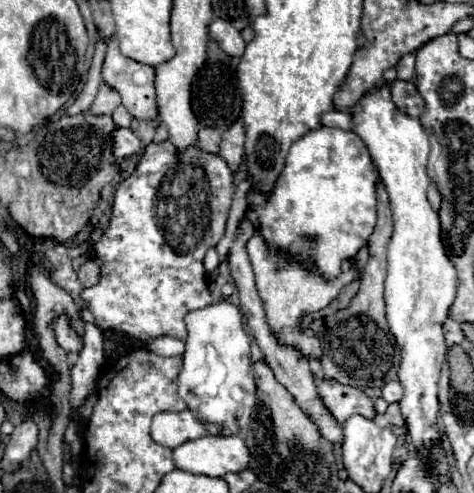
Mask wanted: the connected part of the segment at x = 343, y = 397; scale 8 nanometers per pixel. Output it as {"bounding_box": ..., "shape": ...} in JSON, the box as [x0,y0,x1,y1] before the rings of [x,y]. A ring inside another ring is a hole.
{"bounding_box":[316,379,376,423],"shape":[[[316,379],[316,387],[318,387],[318,393],[320,393],[324,405],[330,409],[330,413],[340,423],[344,423],[354,413],[364,415],[368,419],[376,417],[374,401],[370,397],[366,397],[362,389],[342,385],[334,379],[326,379],[326,381]]]}

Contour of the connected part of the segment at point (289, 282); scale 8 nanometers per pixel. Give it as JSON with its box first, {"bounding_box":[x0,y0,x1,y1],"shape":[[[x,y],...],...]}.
{"bounding_box":[248,231,356,359],"shape":[[[256,231],[254,237],[248,241],[248,255],[254,267],[254,275],[256,275],[256,287],[258,293],[264,301],[264,311],[266,311],[266,319],[268,325],[272,329],[272,333],[276,335],[280,345],[292,345],[298,349],[298,353],[304,359],[320,359],[320,339],[318,335],[310,335],[308,327],[298,327],[302,317],[312,315],[316,311],[322,311],[324,307],[328,307],[340,293],[340,289],[344,285],[348,285],[356,275],[356,267],[352,261],[344,261],[342,265],[342,275],[334,281],[324,281],[320,275],[308,271],[306,267],[298,265],[298,263],[290,263],[280,255],[272,253],[272,247],[268,247],[264,243],[264,239],[260,237],[260,233]]]}

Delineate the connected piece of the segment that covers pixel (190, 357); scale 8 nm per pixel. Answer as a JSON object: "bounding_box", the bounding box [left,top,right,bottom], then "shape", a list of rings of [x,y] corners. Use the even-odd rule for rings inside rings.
{"bounding_box":[178,301,256,435],"shape":[[[228,301],[212,303],[186,315],[186,351],[178,375],[178,395],[196,419],[222,423],[222,435],[236,435],[250,421],[256,401],[256,383],[250,361],[250,339],[242,325],[242,313]]]}

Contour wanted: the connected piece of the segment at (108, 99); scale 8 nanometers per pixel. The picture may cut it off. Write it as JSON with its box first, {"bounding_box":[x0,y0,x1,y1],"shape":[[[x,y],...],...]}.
{"bounding_box":[90,83,120,115],"shape":[[[104,83],[104,85],[100,87],[100,91],[98,91],[98,95],[96,95],[90,111],[96,113],[96,115],[112,115],[112,111],[114,111],[118,105],[120,105],[120,95],[118,95],[118,91],[114,91],[110,85]]]}

